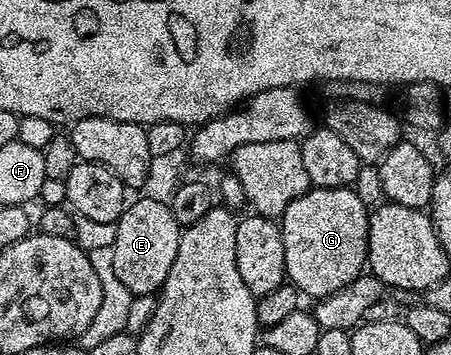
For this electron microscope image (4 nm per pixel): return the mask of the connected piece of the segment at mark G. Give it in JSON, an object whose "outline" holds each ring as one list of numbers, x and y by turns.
{"outline":[[310,188,282,213,279,224,286,278,303,293,320,299,362,275,368,262,369,209,352,188]]}

